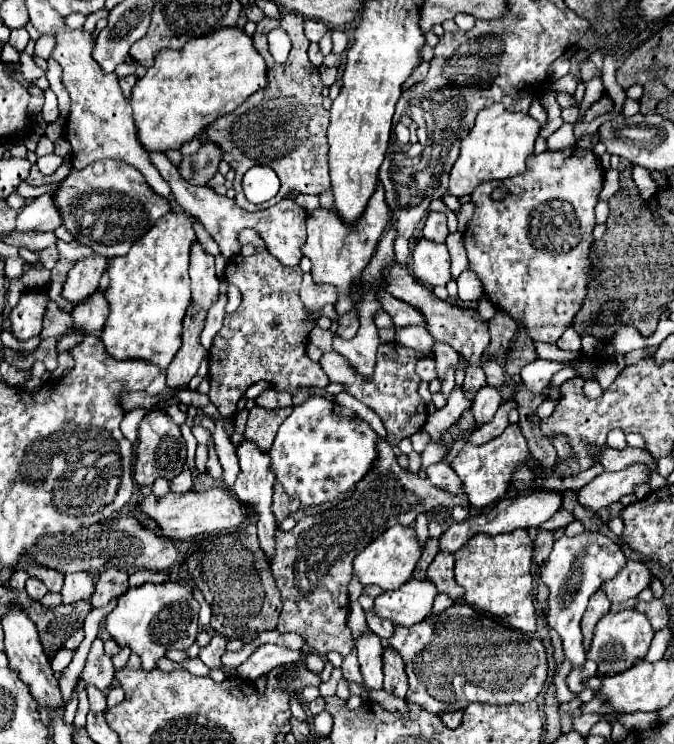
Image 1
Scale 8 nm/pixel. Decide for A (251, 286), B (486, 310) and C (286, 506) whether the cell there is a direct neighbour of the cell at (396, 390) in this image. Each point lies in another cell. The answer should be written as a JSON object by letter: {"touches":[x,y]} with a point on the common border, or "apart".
{"A":{"touches":[324,372]},"B":"apart","C":"apart"}

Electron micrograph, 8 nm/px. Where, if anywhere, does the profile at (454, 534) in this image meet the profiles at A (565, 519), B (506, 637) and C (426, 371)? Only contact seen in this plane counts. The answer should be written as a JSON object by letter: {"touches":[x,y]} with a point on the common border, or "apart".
{"A":{"touches":[549,518]},"B":"apart","C":"apart"}

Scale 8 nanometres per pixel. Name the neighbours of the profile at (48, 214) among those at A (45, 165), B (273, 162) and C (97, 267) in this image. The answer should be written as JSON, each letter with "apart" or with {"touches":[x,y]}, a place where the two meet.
{"A":"apart","B":"apart","C":"apart"}

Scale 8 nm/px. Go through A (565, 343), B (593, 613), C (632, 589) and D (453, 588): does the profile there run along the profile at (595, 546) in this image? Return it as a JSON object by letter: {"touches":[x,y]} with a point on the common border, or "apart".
{"A":"apart","B":{"touches":[582,616]},"C":{"touches":[614,576]},"D":"apart"}

